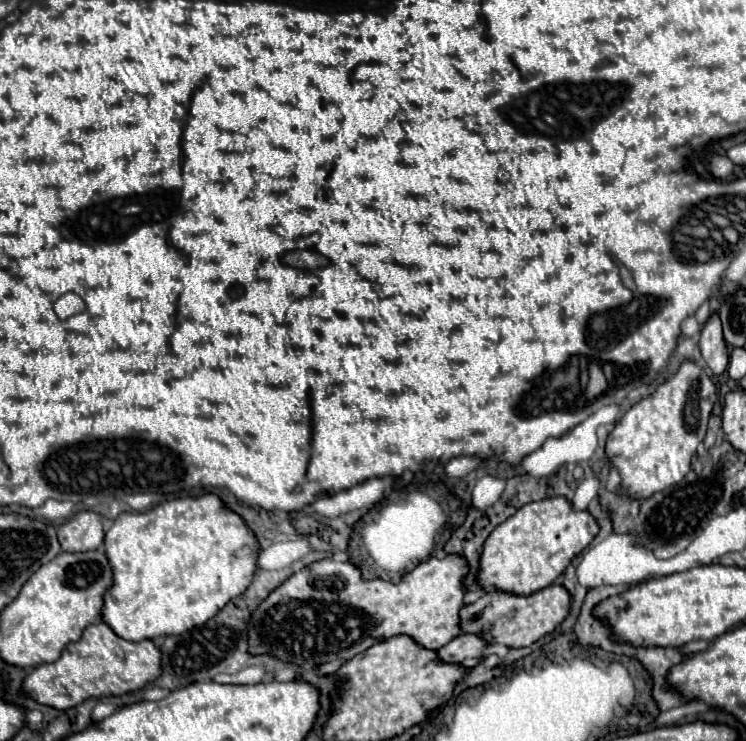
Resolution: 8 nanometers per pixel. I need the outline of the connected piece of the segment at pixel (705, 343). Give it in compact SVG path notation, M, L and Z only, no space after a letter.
M713 314L711 320L703 326L701 338L699 338L699 348L701 348L701 356L703 356L705 364L709 366L709 370L715 376L721 376L727 370L729 348L727 348L725 340L723 340L721 322L719 322L717 314Z

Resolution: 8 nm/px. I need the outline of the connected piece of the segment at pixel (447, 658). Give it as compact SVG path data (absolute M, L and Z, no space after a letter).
M459 634L451 642L447 642L443 648L437 650L439 662L445 664L459 664L465 658L481 658L485 652L485 640L475 634Z

